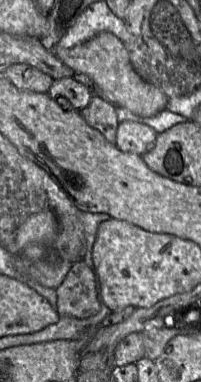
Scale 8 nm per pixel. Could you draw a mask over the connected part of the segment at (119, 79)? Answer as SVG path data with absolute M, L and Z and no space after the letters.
M101 32L86 42L78 44L73 48L60 48L57 45L44 41L46 48L51 50L55 56L73 71L84 73L93 84L92 89L96 89L101 97L114 104L116 107L128 109L132 113L140 117L155 116L164 109L168 102L168 97L156 86L145 81L134 69L131 64L128 52L122 40L110 32Z

